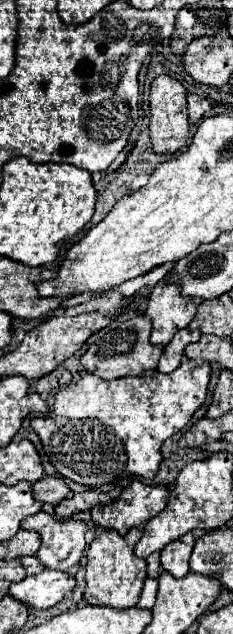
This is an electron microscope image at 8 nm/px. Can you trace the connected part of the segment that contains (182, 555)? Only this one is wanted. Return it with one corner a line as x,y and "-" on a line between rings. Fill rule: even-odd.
185,534
179,540
173,540
161,550
161,566
177,578
189,574
189,556
193,552
193,536

